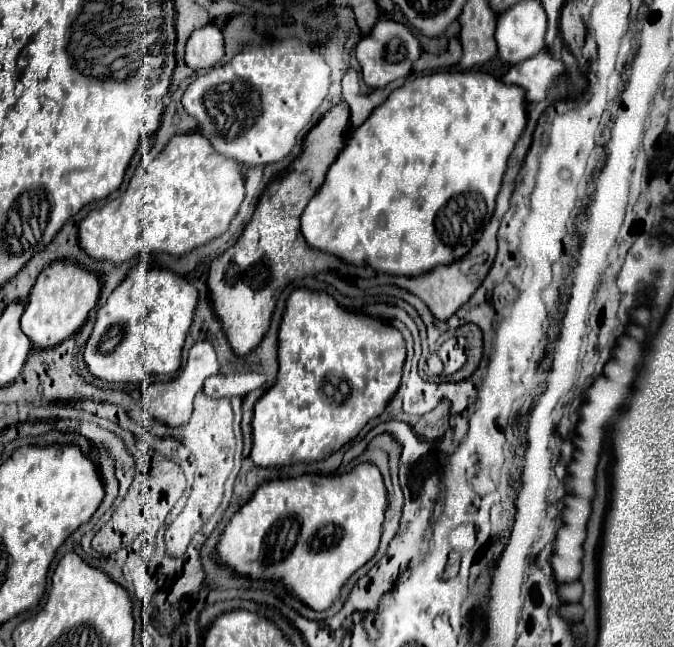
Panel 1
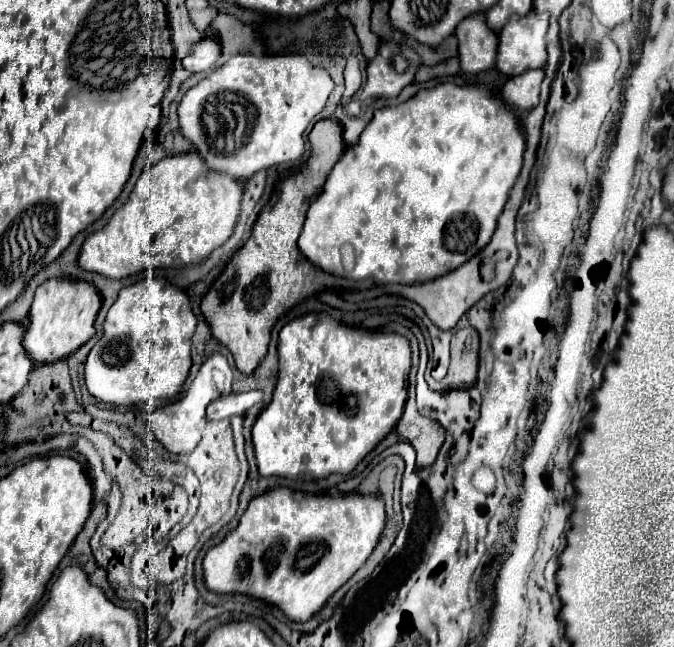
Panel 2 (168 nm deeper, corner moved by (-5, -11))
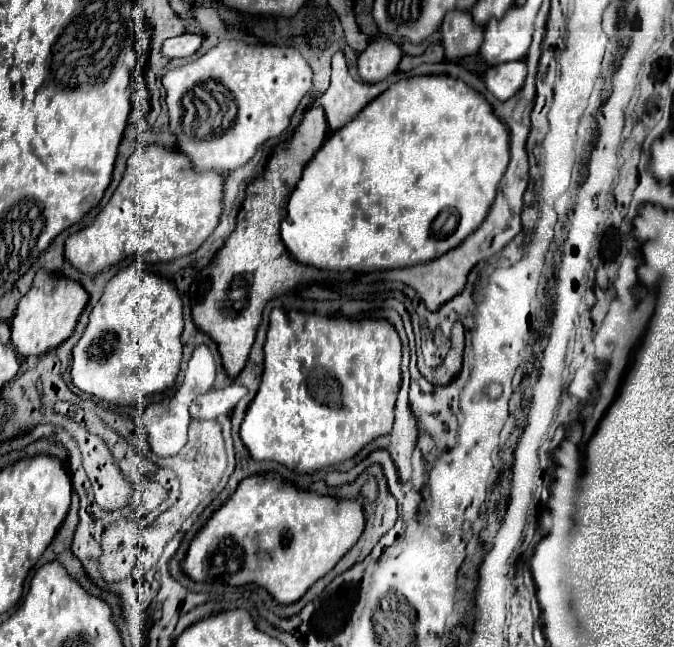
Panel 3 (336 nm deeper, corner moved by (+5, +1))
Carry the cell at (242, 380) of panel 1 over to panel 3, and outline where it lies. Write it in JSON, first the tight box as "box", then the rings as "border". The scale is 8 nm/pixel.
{"box":[190,384,246,420],"border":[[[232,384],[222,390],[210,390],[198,396],[190,406],[190,416],[198,420],[214,420],[220,414],[230,414],[234,406],[246,396],[246,388],[240,384]]]}

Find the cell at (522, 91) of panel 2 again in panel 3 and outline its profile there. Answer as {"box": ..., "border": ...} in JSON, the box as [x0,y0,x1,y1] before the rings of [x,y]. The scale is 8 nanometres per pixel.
{"box":[484,60,526,102],"border":[[[524,60],[504,62],[504,64],[498,64],[498,66],[492,66],[484,74],[484,84],[498,100],[504,102],[522,88],[524,76],[526,76]]]}

